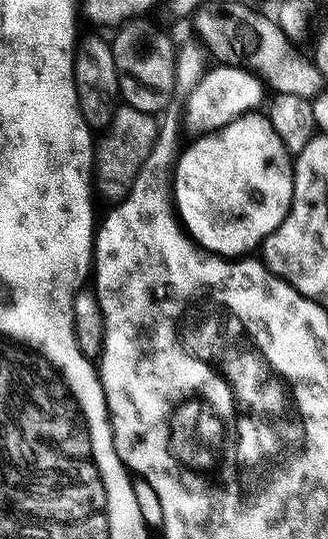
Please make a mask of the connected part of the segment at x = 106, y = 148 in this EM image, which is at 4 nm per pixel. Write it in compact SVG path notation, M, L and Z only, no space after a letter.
M127 105L117 106L111 123L99 136L94 147L94 191L115 205L124 199L134 185L134 177L142 169L156 140L158 123L155 118Z

